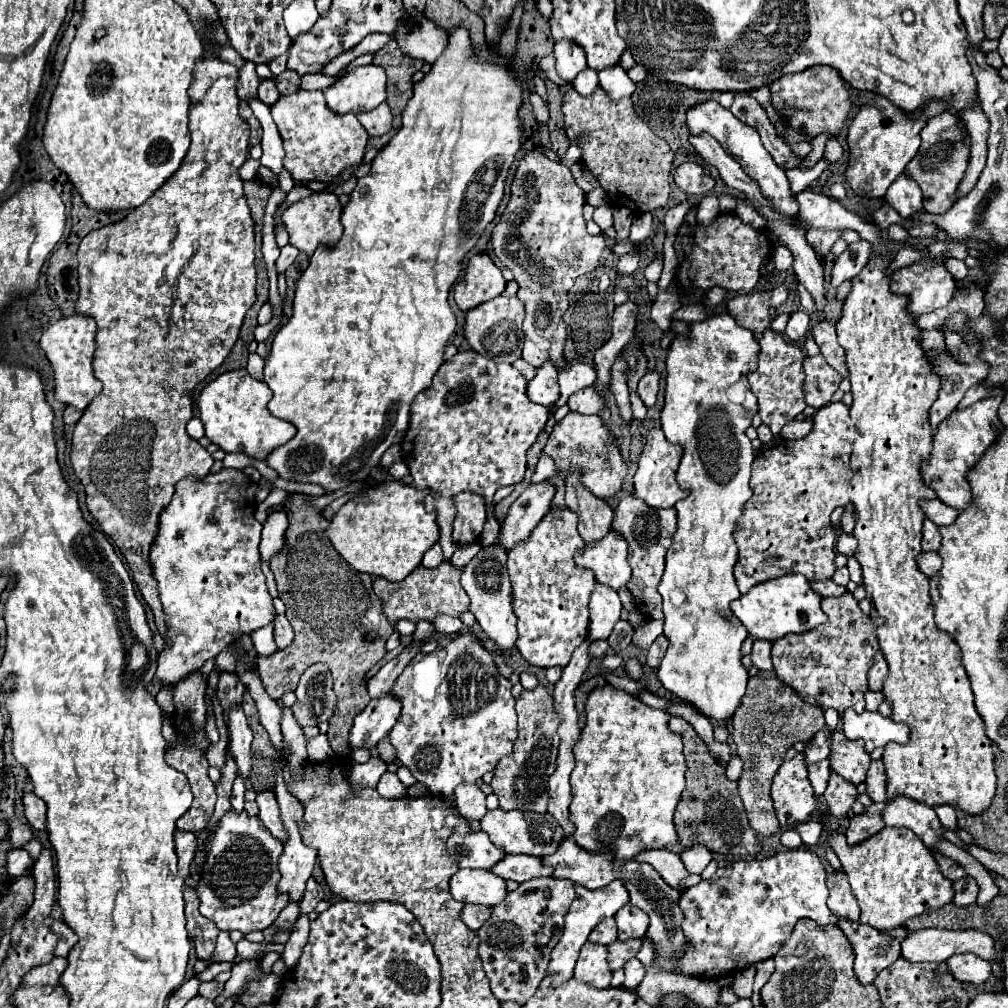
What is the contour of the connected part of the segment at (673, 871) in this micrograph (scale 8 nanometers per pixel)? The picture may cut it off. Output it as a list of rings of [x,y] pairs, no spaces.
[[[669,850],[643,852],[643,854],[637,854],[635,860],[637,860],[637,862],[647,862],[647,864],[651,864],[671,888],[679,888],[681,880],[689,876],[689,872],[687,872],[681,856],[675,854],[675,852],[669,852]]]

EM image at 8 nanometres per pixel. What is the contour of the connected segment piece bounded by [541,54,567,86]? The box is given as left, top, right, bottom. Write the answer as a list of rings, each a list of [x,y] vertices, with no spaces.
[[[549,54],[549,56],[545,56],[543,60],[541,60],[541,70],[543,70],[543,74],[551,80],[551,82],[555,82],[555,84],[567,84],[565,80],[559,80],[559,76],[557,76],[557,72],[555,72],[555,56],[553,54]]]

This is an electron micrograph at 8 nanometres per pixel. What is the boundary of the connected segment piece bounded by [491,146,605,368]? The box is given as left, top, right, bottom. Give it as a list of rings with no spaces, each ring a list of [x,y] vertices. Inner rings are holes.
[[[535,146],[519,160],[509,204],[491,232],[493,250],[503,266],[513,272],[519,284],[517,298],[525,304],[523,360],[531,366],[541,366],[545,360],[553,360],[557,368],[565,366],[563,344],[567,334],[563,314],[569,306],[567,292],[577,276],[599,266],[601,252],[605,250],[605,236],[587,234],[583,206],[585,192],[575,184],[571,170],[549,160]]]

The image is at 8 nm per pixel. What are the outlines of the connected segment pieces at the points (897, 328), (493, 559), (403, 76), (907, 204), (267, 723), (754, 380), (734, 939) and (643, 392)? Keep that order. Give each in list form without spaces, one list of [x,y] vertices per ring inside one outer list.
[[[887,244],[883,246],[883,250],[885,252],[881,252],[881,248],[873,250],[871,260],[863,268],[863,272],[855,280],[851,280],[851,292],[849,292],[849,296],[843,302],[843,312],[841,312],[841,318],[837,320],[835,328],[837,328],[839,344],[845,348],[847,366],[849,366],[849,374],[851,374],[849,380],[851,380],[853,404],[851,404],[849,428],[855,432],[855,452],[853,454],[857,458],[861,458],[861,466],[859,466],[857,476],[853,480],[853,496],[851,496],[851,504],[855,506],[855,512],[857,512],[857,518],[859,518],[857,526],[853,530],[853,536],[857,538],[855,560],[861,564],[861,570],[863,570],[863,586],[867,590],[867,598],[871,600],[871,604],[875,608],[875,614],[879,618],[883,618],[883,620],[879,620],[879,626],[877,626],[877,638],[879,638],[879,644],[881,644],[881,652],[885,654],[885,660],[889,664],[889,676],[887,676],[887,680],[883,684],[883,694],[885,694],[885,700],[891,704],[891,720],[893,722],[905,722],[911,728],[911,736],[909,736],[907,744],[889,742],[885,746],[883,762],[885,762],[885,776],[887,776],[887,798],[893,796],[893,794],[903,794],[903,796],[909,796],[913,800],[925,802],[929,806],[951,804],[951,806],[963,808],[963,810],[967,810],[971,814],[977,814],[977,812],[983,812],[991,804],[991,800],[995,796],[995,782],[997,782],[995,780],[995,772],[993,772],[995,754],[991,750],[991,740],[985,734],[983,720],[981,720],[981,716],[979,716],[979,712],[975,710],[975,704],[973,704],[973,690],[969,686],[965,668],[961,664],[961,650],[955,644],[955,640],[951,640],[951,636],[947,632],[943,632],[943,630],[939,630],[935,626],[935,622],[933,622],[933,602],[931,602],[931,596],[929,596],[929,578],[917,566],[917,556],[921,554],[921,526],[923,526],[923,520],[925,520],[925,514],[923,514],[919,502],[927,500],[927,498],[937,498],[935,490],[927,488],[927,484],[925,484],[925,480],[921,476],[923,474],[921,472],[921,464],[923,464],[923,458],[927,458],[931,454],[931,448],[933,448],[933,432],[929,428],[929,408],[937,400],[937,394],[939,394],[939,388],[941,388],[941,380],[939,380],[939,374],[933,372],[931,362],[927,360],[927,354],[925,354],[925,350],[921,346],[921,328],[917,326],[917,316],[913,316],[909,312],[909,296],[891,292],[893,272],[887,272],[887,268],[895,260],[895,256],[887,248]]]
[[[497,544],[487,546],[479,550],[479,554],[465,566],[465,572],[461,576],[463,588],[471,598],[471,612],[475,614],[479,626],[491,638],[493,642],[499,644],[499,648],[511,656],[517,650],[517,618],[511,608],[511,584],[507,576],[507,554],[497,548]]]
[[[391,38],[381,50],[375,52],[373,64],[385,68],[387,72],[387,104],[393,112],[393,128],[387,134],[391,138],[401,128],[401,112],[413,96],[413,74],[423,68],[423,60],[409,58],[401,52],[395,38]]]
[[[903,172],[887,190],[885,200],[889,206],[893,206],[903,218],[909,218],[915,212],[921,212],[921,188],[919,184],[907,174]]]
[[[245,664],[237,666],[237,674],[241,678],[241,682],[249,688],[255,704],[257,704],[257,712],[259,712],[259,722],[263,724],[263,728],[269,734],[269,740],[273,742],[273,746],[277,750],[283,748],[283,734],[281,734],[281,712],[279,712],[279,704],[265,692],[259,676],[251,670],[245,668]]]
[[[767,330],[759,338],[759,354],[757,354],[757,368],[749,372],[749,382],[751,382],[751,392],[757,396],[759,402],[759,416],[765,426],[773,432],[773,436],[781,436],[781,430],[787,422],[793,422],[799,414],[805,410],[805,372],[803,372],[803,362],[805,354],[803,350],[795,344],[785,340],[783,334]]]
[[[789,850],[789,852],[779,852],[777,856],[771,856],[771,858],[765,858],[765,860],[737,860],[725,868],[719,868],[715,872],[715,876],[711,880],[703,880],[699,882],[697,886],[691,886],[687,890],[681,892],[681,898],[679,898],[679,908],[683,910],[683,932],[685,932],[685,946],[683,946],[683,954],[679,958],[665,958],[663,954],[655,952],[653,956],[653,964],[655,966],[661,966],[665,968],[667,972],[677,972],[677,974],[683,974],[683,976],[695,976],[695,978],[703,978],[703,980],[721,980],[721,978],[727,978],[727,976],[735,976],[737,972],[745,970],[747,966],[751,964],[757,964],[757,962],[763,962],[767,958],[773,958],[779,948],[783,946],[783,942],[787,942],[791,938],[791,932],[793,932],[793,926],[797,924],[799,918],[811,918],[815,920],[817,924],[835,924],[837,922],[837,916],[831,914],[831,910],[827,908],[827,898],[829,898],[829,888],[825,884],[825,868],[823,864],[819,862],[817,854],[813,854],[811,850]]]
[[[653,370],[653,372],[647,372],[647,374],[639,380],[637,394],[639,394],[639,398],[643,400],[643,404],[645,404],[647,408],[651,408],[651,406],[655,404],[657,392],[659,392],[659,374]]]

